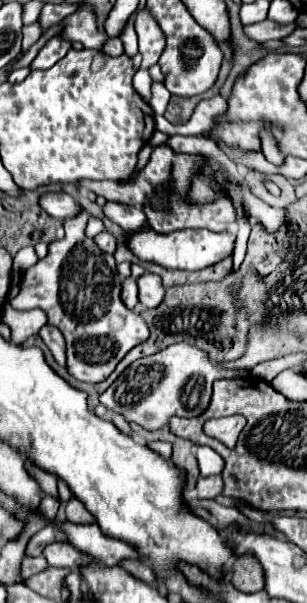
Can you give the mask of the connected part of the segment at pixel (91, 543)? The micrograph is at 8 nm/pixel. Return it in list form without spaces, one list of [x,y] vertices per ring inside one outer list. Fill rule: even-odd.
[[[66,522],[66,524],[58,524],[58,528],[62,528],[68,534],[68,540],[74,548],[86,552],[92,558],[98,558],[108,566],[116,566],[126,558],[138,560],[138,552],[134,552],[130,544],[126,544],[124,540],[110,540],[110,536],[102,536],[98,524]]]

